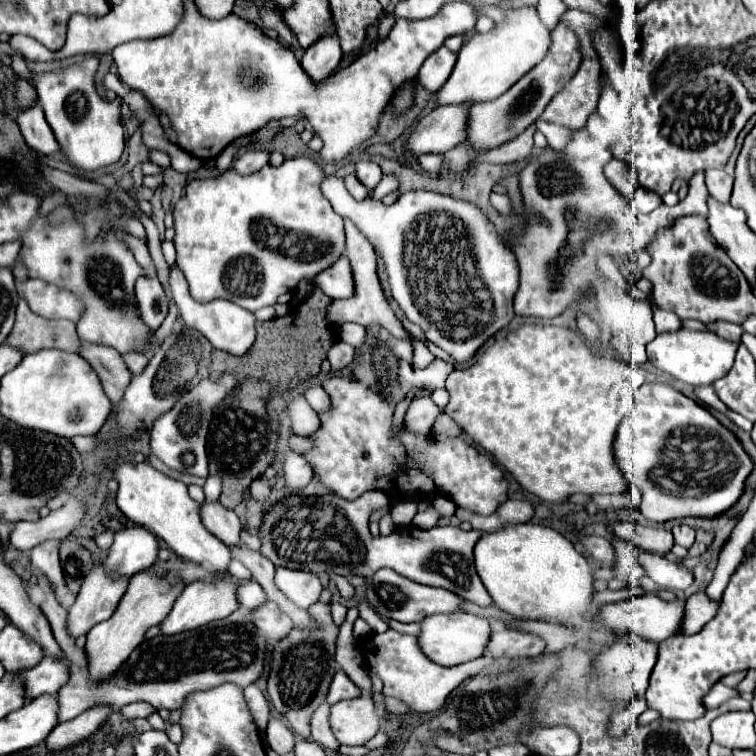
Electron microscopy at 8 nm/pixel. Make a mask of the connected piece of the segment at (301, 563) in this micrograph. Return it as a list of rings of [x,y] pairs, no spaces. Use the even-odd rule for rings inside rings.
[[[370,492],[356,500],[344,500],[336,494],[290,494],[270,506],[262,516],[262,554],[274,562],[274,566],[312,574],[332,570],[340,576],[354,574],[372,578],[380,568],[390,568],[414,582],[454,590],[454,594],[462,594],[462,598],[478,606],[492,604],[474,568],[474,544],[482,538],[482,530],[464,532],[456,526],[422,530],[416,526],[400,526],[388,536],[372,536],[368,530],[368,508]]]

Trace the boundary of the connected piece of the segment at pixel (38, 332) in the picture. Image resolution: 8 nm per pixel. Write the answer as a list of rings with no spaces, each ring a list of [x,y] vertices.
[[[20,300],[16,308],[16,324],[6,340],[10,346],[20,348],[26,354],[44,350],[44,348],[58,348],[58,350],[78,350],[78,336],[76,324],[70,320],[48,320],[32,310],[28,310],[26,302]]]

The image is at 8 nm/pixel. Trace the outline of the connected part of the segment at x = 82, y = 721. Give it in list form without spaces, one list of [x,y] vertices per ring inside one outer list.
[[[96,706],[94,710],[88,710],[86,714],[80,714],[78,718],[70,720],[70,722],[60,722],[46,738],[48,748],[50,750],[64,750],[72,744],[82,742],[84,738],[92,736],[110,714],[112,714],[112,710],[106,710],[104,706]]]

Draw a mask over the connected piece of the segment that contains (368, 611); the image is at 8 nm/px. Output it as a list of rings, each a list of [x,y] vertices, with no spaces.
[[[361,599],[359,606],[359,617],[364,619],[370,626],[372,633],[379,634],[389,629],[384,619],[369,605],[365,599]]]

